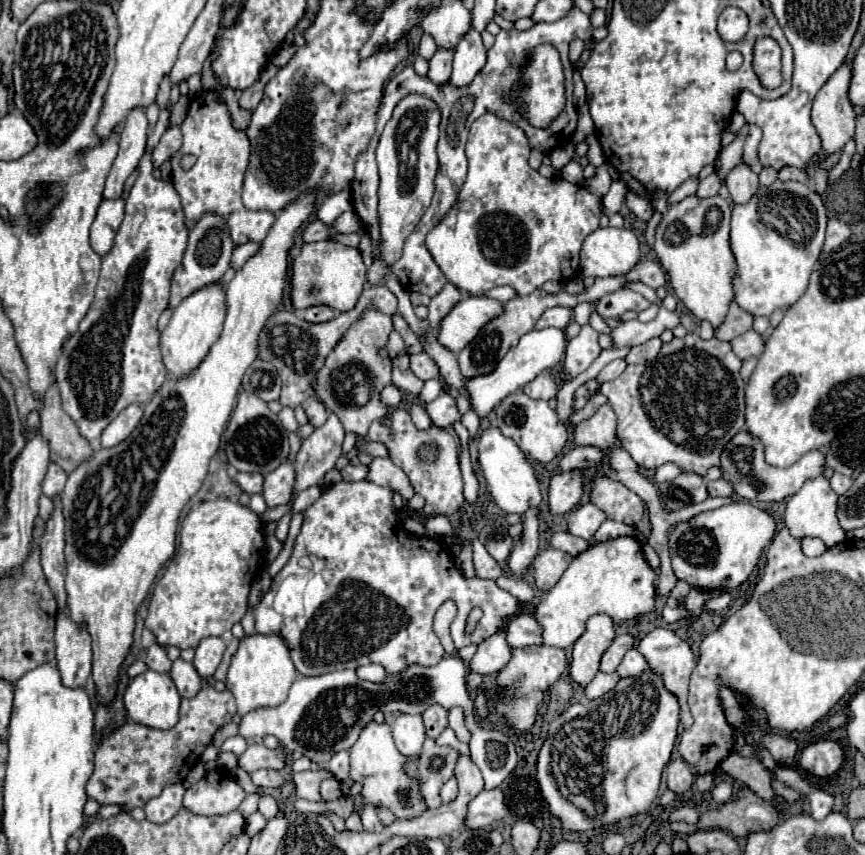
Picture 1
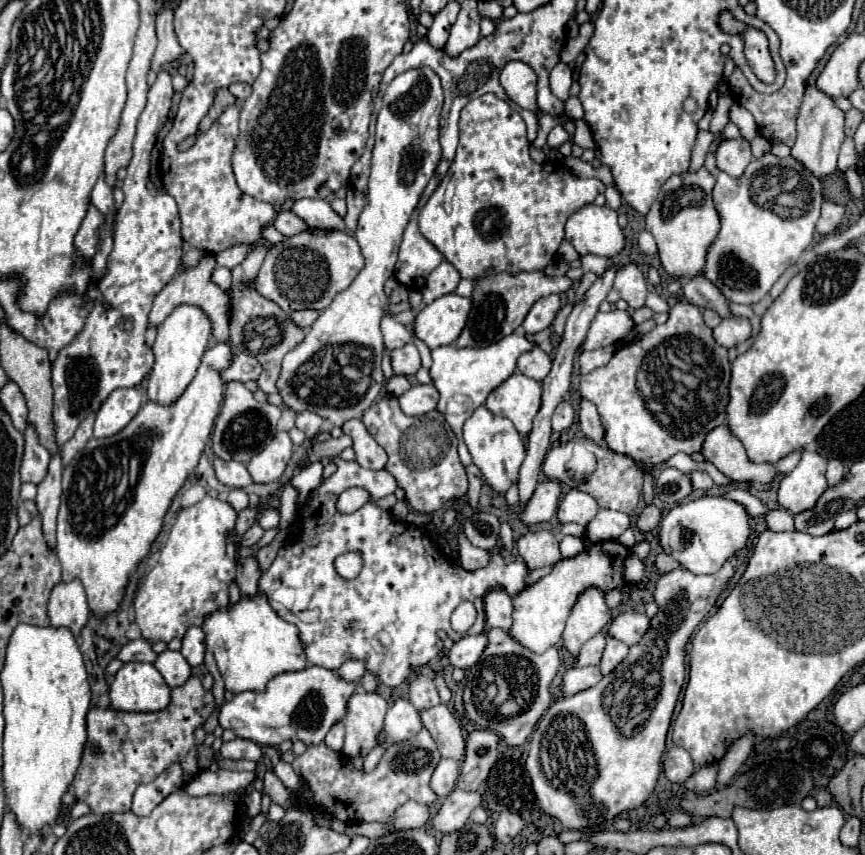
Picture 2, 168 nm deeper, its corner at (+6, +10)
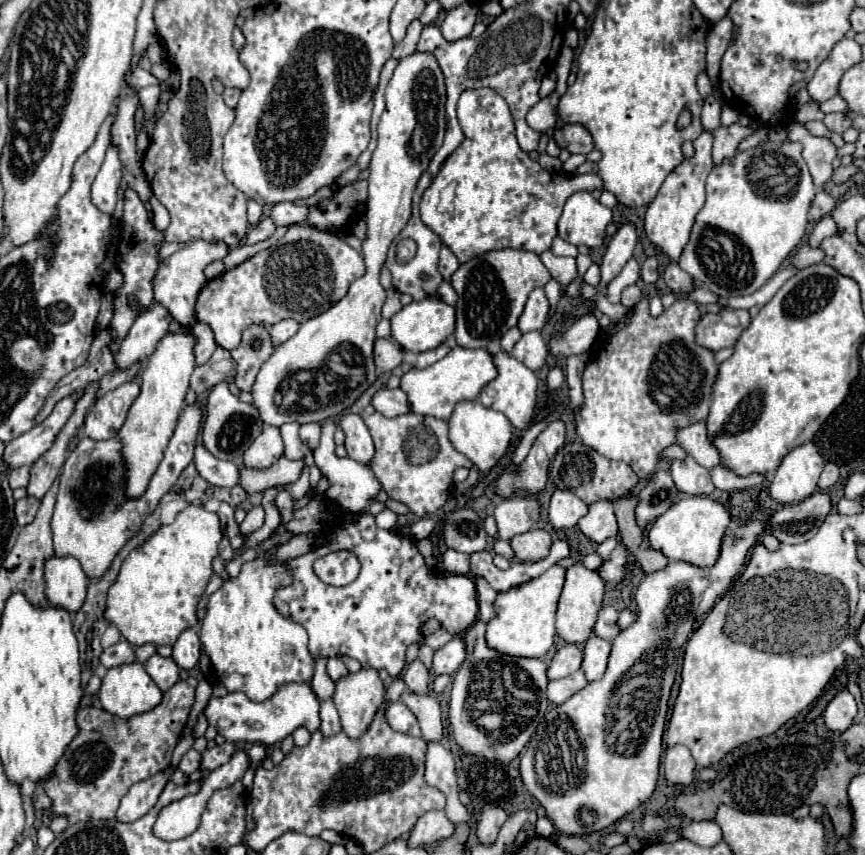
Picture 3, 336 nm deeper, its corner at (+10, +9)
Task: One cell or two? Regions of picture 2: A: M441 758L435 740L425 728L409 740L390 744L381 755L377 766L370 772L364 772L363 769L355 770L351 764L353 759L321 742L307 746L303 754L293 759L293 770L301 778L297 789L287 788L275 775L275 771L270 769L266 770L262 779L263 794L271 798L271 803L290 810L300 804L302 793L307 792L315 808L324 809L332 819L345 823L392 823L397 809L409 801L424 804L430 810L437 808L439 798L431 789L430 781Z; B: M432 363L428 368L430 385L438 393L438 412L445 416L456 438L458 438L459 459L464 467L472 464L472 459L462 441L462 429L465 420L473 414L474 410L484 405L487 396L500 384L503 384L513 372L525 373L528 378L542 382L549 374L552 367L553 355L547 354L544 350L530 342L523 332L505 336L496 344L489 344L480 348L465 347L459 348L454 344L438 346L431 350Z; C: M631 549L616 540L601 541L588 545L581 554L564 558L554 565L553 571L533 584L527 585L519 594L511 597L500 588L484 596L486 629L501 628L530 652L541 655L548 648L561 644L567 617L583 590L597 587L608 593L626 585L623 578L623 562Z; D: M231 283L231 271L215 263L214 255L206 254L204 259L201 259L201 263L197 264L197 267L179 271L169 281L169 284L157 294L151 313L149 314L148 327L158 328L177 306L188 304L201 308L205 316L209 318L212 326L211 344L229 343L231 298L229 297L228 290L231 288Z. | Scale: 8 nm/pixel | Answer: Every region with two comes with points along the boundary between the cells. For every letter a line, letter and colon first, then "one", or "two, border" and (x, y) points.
A: one
B: two, border (535, 344), (526, 349), (516, 359), (516, 370)
C: two, border (512, 597), (512, 621), (506, 631)
D: two, border (218, 265), (210, 273), (210, 279), (227, 292)

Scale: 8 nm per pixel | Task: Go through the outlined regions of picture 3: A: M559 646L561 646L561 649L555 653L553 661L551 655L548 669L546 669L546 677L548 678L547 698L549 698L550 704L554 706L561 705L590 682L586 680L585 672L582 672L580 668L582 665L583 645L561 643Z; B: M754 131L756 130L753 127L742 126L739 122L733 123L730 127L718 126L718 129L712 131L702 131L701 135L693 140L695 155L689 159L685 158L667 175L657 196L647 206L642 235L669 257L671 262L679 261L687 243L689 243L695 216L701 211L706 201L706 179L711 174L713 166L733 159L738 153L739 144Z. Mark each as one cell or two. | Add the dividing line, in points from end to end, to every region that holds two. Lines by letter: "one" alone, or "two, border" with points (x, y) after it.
A: two, border (579, 667), (575, 672), (571, 672), (566, 676), (548, 680)
B: two, border (712, 131), (711, 162), (714, 165)

